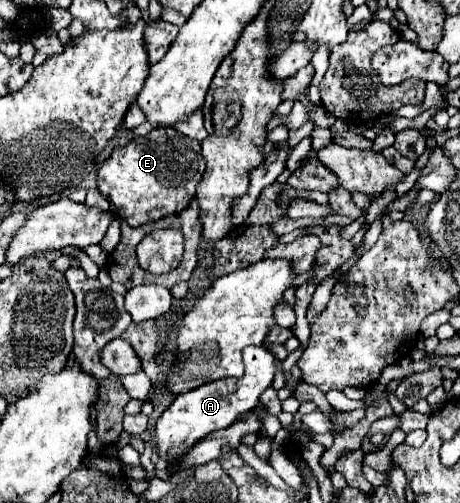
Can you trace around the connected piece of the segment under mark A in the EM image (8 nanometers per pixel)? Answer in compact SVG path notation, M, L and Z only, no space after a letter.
M249 346L243 350L245 376L243 378L221 378L177 396L173 404L163 412L155 426L155 442L159 446L159 456L167 462L175 462L181 454L189 450L199 438L209 432L231 426L239 414L253 410L259 404L259 396L273 384L275 376L275 356L267 346Z

